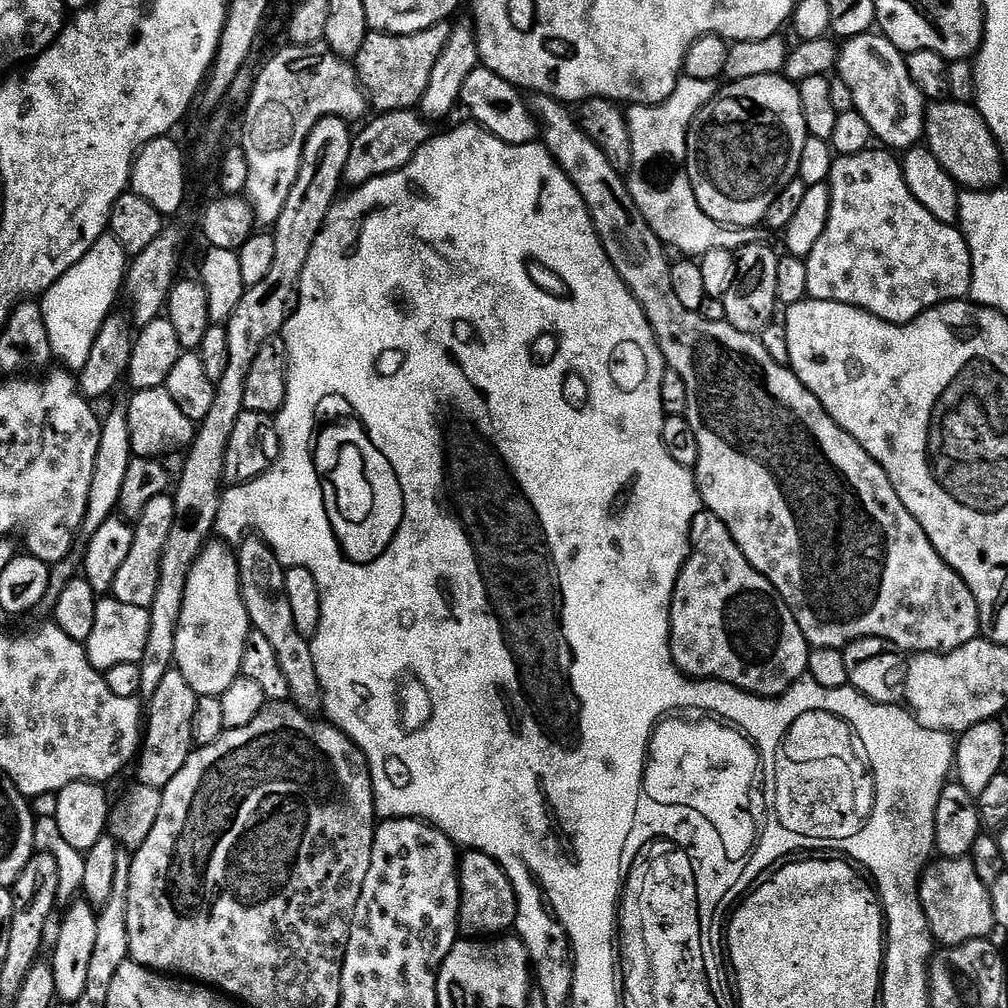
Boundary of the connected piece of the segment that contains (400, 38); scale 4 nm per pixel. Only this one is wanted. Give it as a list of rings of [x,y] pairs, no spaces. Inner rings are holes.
[[[440,20],[434,26],[417,32],[369,31],[354,57],[354,64],[363,87],[374,100],[376,95],[381,109],[407,108],[424,99],[430,74],[434,71],[434,62],[438,62],[438,54],[442,54],[451,29],[448,20]]]

